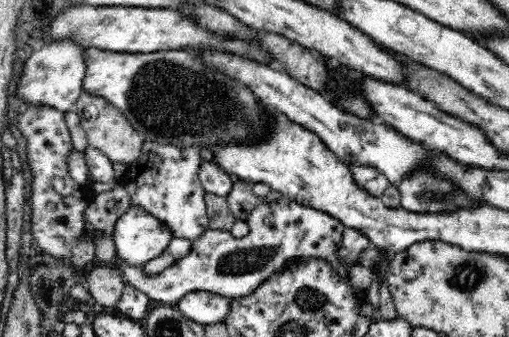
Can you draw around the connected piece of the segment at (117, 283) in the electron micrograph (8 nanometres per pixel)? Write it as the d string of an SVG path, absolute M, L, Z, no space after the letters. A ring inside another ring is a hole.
M110 263L95 265L86 280L91 297L101 307L115 307L127 284L122 271Z

